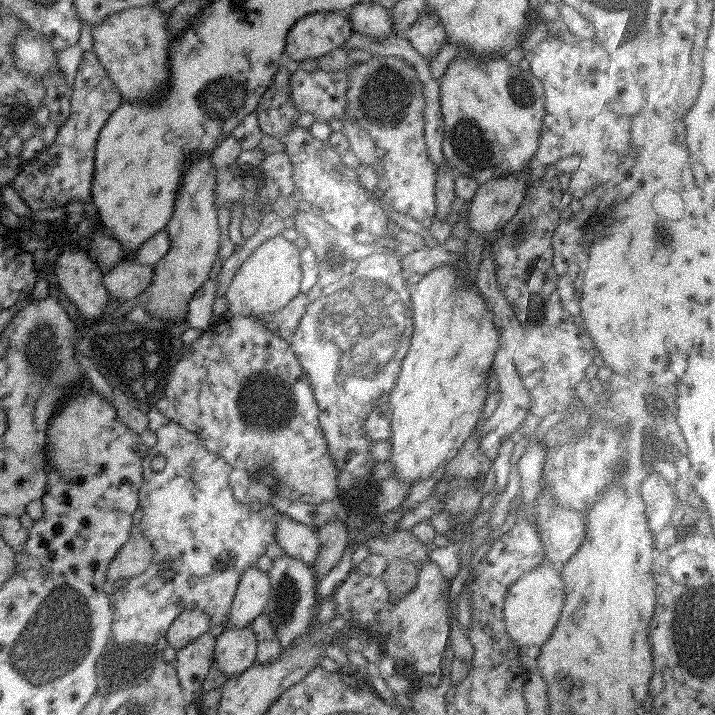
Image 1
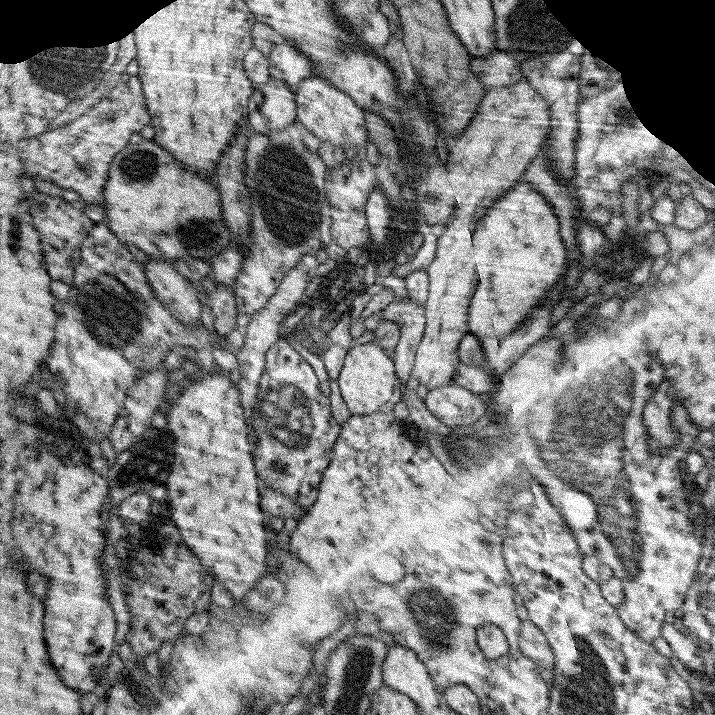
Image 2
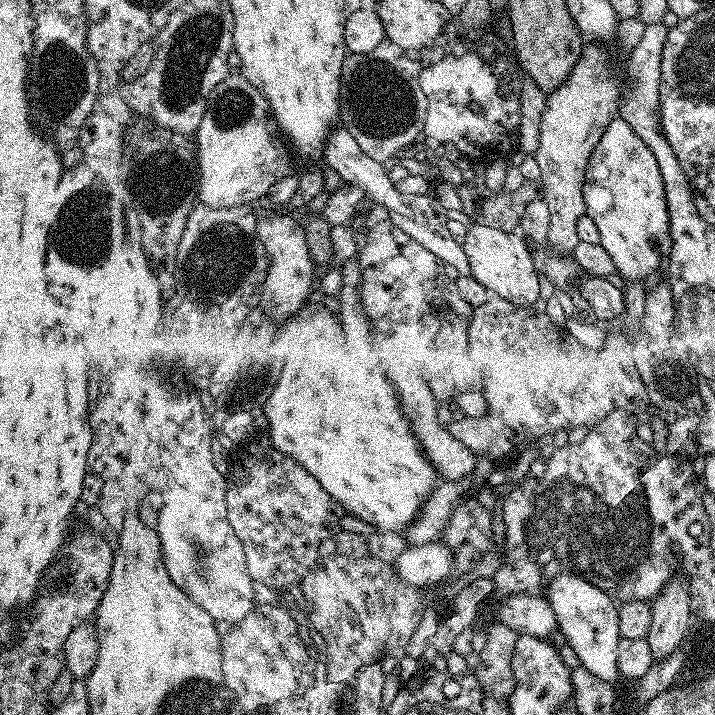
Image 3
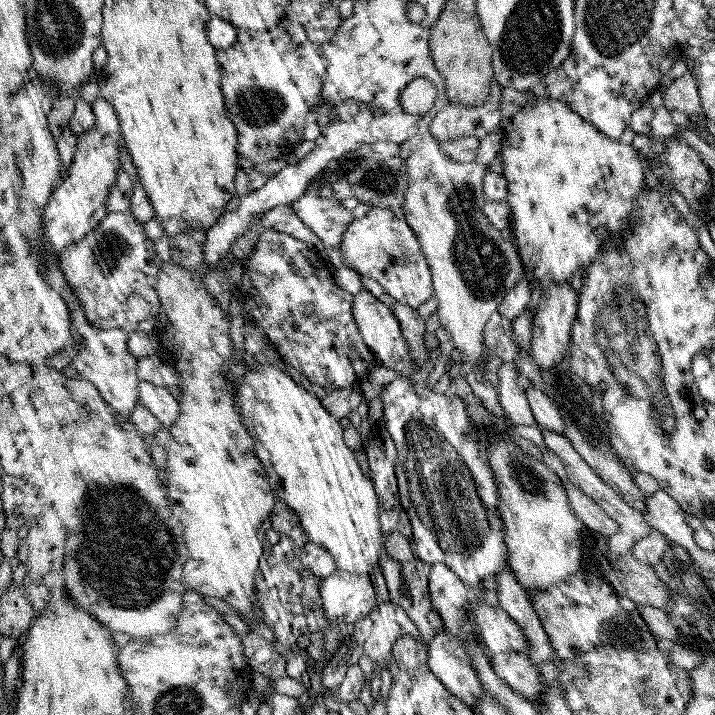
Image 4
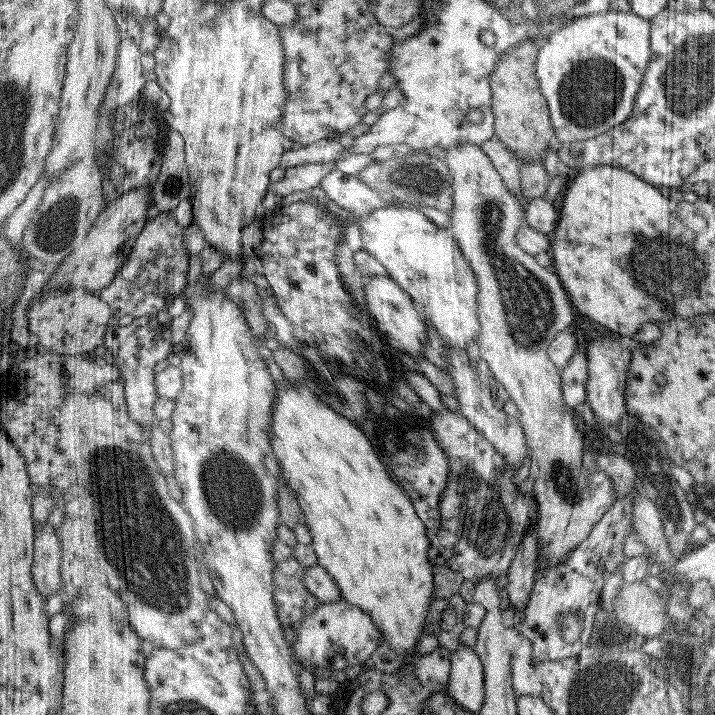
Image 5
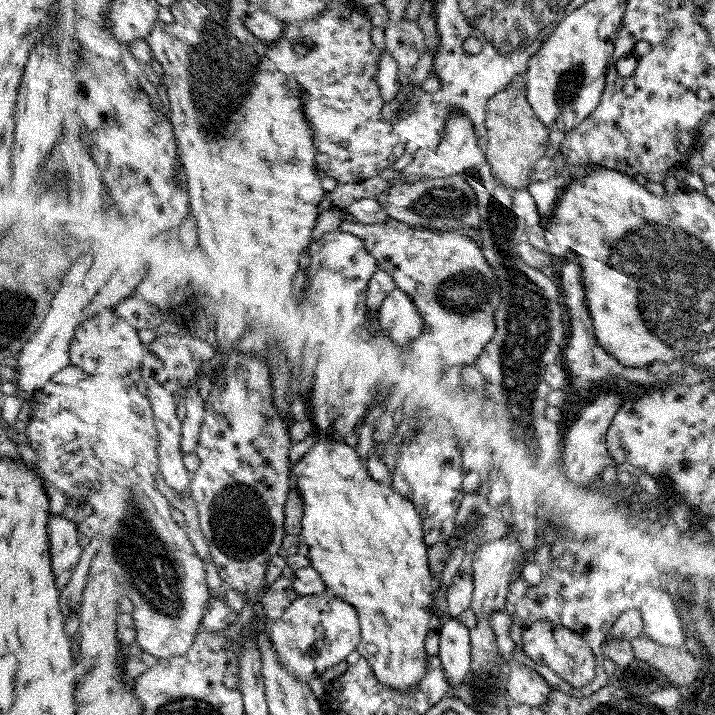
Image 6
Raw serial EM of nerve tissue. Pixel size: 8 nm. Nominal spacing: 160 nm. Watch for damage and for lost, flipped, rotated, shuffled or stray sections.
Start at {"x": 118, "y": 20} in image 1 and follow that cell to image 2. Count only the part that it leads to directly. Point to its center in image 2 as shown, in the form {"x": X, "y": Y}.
{"x": 514, "y": 125}

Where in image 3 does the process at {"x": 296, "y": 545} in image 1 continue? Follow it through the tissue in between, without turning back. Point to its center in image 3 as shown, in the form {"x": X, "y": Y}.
{"x": 430, "y": 564}

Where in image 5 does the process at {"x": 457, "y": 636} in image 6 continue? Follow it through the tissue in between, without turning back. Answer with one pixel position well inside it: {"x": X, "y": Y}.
{"x": 468, "y": 682}

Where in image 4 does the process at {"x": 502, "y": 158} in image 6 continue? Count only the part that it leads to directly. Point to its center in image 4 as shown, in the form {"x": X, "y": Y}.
{"x": 459, "y": 44}

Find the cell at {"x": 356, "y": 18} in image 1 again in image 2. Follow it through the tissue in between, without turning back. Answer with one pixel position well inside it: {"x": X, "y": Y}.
{"x": 274, "y": 105}

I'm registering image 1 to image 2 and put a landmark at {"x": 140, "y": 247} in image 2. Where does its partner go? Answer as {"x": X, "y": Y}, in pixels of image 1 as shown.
{"x": 525, "y": 191}

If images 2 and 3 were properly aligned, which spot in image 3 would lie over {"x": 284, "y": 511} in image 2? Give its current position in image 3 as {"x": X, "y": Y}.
{"x": 443, "y": 411}

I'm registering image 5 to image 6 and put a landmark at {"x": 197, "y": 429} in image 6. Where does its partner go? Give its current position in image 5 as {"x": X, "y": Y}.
{"x": 166, "y": 385}

